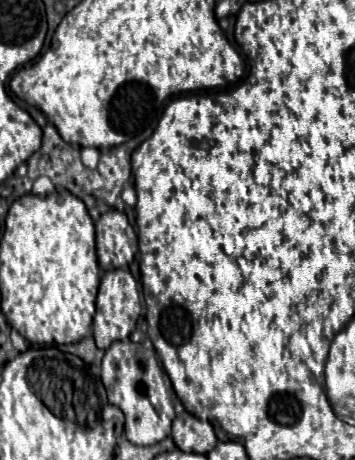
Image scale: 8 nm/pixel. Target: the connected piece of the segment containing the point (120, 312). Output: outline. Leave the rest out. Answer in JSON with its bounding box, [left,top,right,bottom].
[92,268,142,350]

